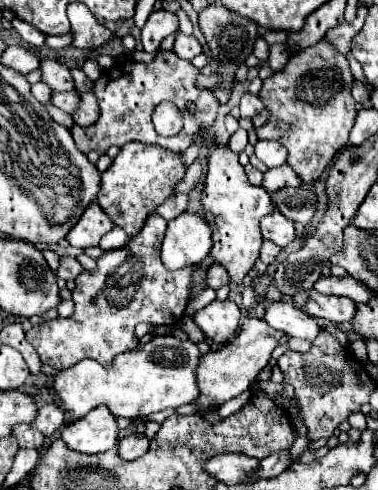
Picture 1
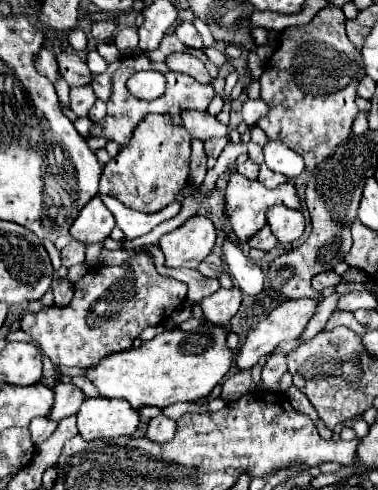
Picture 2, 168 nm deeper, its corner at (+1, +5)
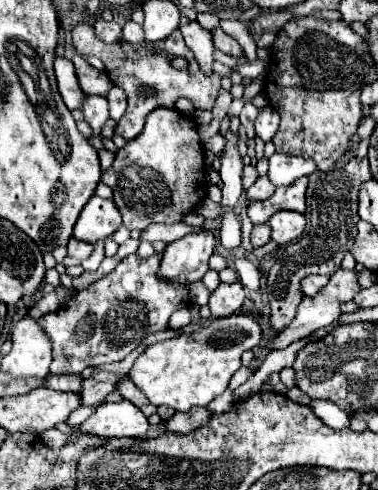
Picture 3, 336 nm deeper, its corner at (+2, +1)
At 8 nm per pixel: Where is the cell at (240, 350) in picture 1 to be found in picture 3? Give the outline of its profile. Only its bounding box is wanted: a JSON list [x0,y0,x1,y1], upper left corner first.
[266,270,360,350]

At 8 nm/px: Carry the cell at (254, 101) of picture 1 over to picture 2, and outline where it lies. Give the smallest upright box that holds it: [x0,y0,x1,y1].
[241,100,269,126]

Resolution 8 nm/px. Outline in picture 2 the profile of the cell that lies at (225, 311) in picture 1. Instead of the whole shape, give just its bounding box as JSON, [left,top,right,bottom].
[201,288,243,324]

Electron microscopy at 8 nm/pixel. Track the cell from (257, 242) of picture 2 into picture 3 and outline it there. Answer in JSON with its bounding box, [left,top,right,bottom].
[250,224,270,248]

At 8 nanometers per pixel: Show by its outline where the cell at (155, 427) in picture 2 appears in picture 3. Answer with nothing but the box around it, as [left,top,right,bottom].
[164,408,212,434]

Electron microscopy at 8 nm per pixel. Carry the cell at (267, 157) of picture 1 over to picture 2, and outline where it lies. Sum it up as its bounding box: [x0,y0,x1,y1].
[263,140,305,178]

